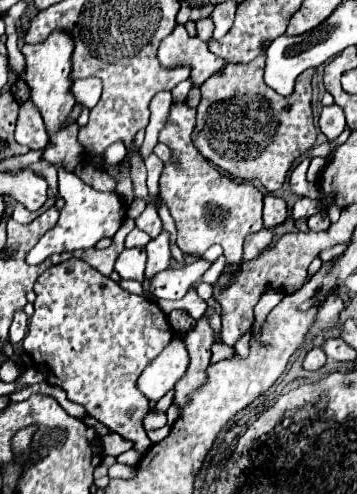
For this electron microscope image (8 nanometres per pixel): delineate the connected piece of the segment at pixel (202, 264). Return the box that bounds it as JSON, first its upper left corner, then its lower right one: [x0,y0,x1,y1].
[149,260,209,300]

